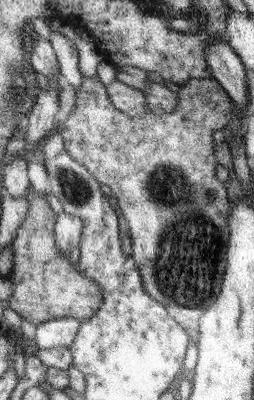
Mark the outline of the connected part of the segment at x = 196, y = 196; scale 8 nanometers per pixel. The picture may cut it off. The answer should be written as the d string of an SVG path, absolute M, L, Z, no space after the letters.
M84 76L82 86L76 89L76 107L74 112L70 114L65 122L59 123L58 133L64 140L64 148L71 153L76 161L82 165L86 165L93 175L99 179L99 182L105 185L109 194L117 198L121 214L127 220L131 232L131 256L135 258L135 265L138 266L139 273L142 274L143 289L147 290L147 295L159 301L170 314L171 318L178 322L182 328L189 331L197 330L197 322L199 316L203 316L211 304L218 299L219 290L222 290L221 280L223 280L223 272L226 272L226 254L229 252L230 229L228 224L228 216L230 216L231 207L229 206L229 198L225 192L225 183L221 186L221 182L215 176L215 150L213 150L213 132L225 129L232 114L234 114L234 106L226 89L222 87L213 78L209 79L190 79L185 84L179 84L179 90L176 92L178 103L175 110L165 112L163 115L157 115L150 109L141 116L127 116L125 112L121 112L114 107L113 101L110 99L106 86L101 83L99 78L87 78Z

